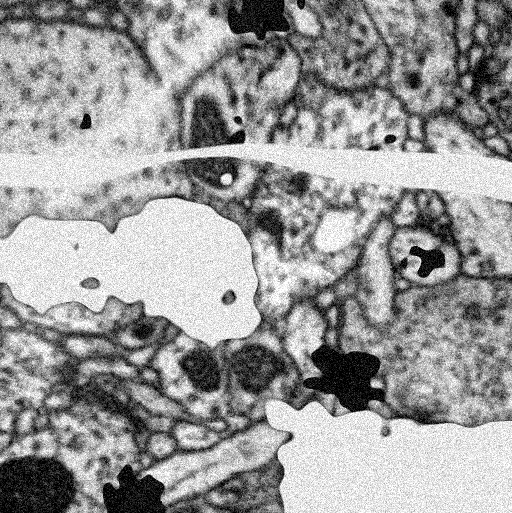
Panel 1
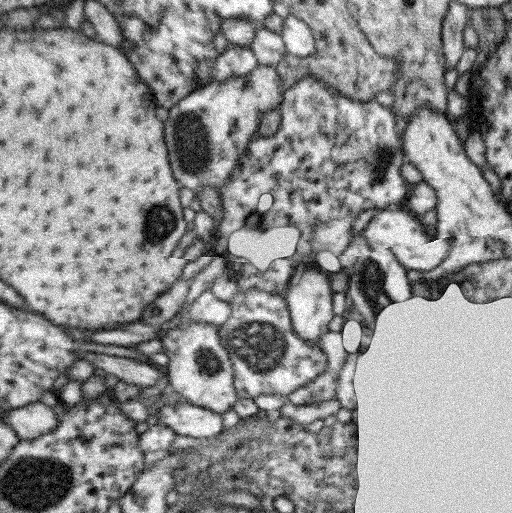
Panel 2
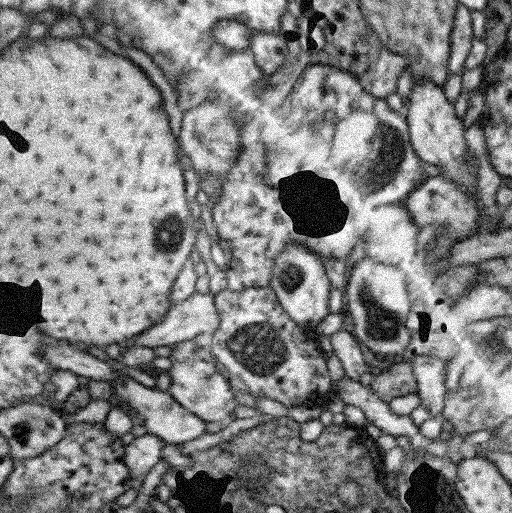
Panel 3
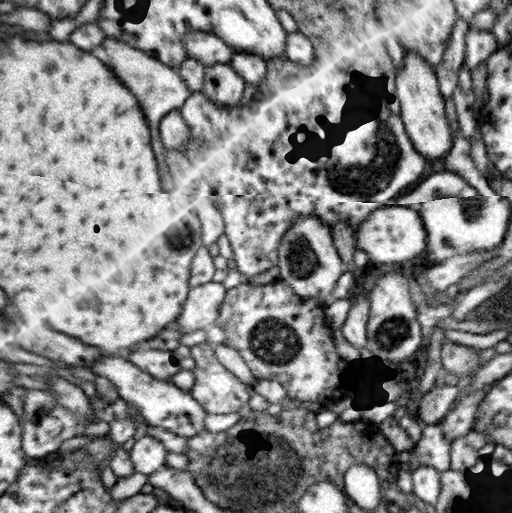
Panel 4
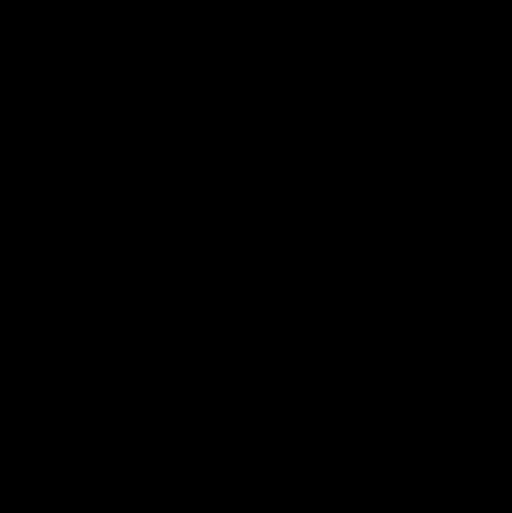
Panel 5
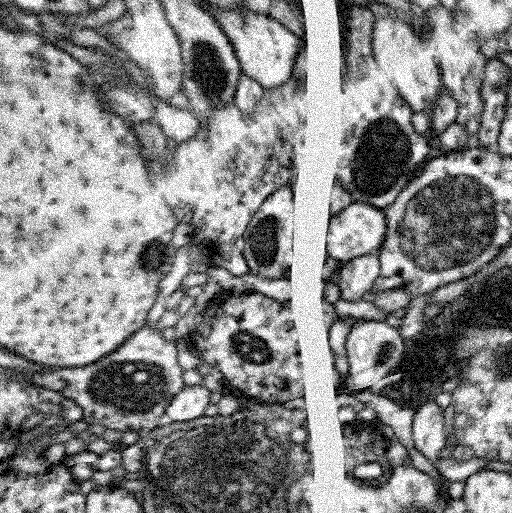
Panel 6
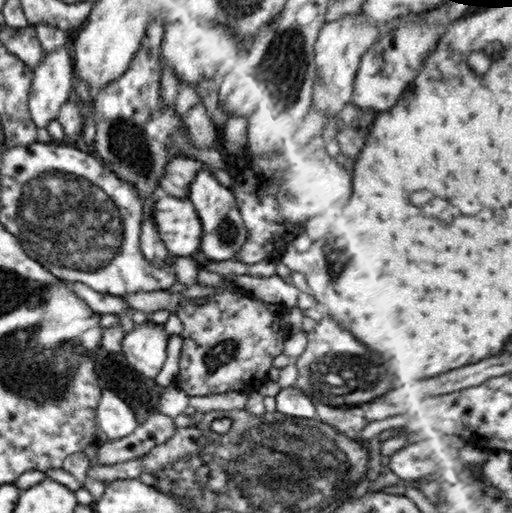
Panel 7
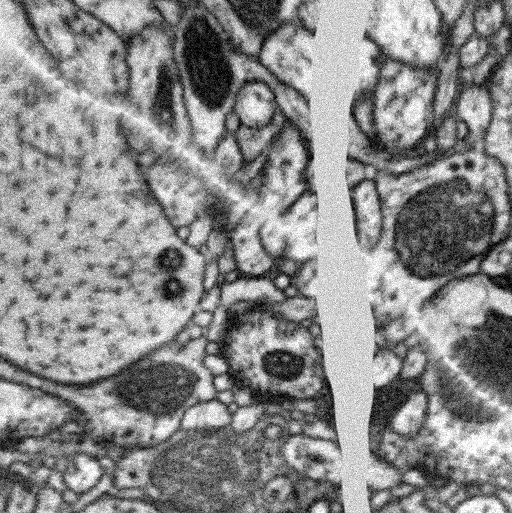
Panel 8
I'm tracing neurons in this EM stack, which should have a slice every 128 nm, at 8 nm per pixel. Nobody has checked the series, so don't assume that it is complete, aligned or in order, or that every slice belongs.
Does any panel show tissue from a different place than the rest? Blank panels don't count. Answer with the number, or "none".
none

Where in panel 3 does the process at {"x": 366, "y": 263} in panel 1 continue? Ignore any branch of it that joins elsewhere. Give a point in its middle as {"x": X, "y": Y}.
{"x": 375, "y": 297}

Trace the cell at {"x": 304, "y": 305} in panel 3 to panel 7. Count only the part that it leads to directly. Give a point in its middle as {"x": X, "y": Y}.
{"x": 223, "y": 233}

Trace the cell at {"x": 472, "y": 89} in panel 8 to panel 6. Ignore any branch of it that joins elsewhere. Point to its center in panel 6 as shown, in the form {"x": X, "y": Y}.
{"x": 464, "y": 66}

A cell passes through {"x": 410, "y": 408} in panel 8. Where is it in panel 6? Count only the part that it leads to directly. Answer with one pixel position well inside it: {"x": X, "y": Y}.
{"x": 429, "y": 434}

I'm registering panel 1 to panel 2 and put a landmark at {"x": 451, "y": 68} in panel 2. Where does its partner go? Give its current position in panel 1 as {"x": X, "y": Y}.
{"x": 464, "y": 60}

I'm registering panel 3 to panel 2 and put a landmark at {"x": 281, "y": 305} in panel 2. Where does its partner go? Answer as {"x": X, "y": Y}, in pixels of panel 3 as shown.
{"x": 276, "y": 310}

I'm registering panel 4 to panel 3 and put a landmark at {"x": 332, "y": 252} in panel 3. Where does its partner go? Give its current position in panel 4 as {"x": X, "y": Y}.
{"x": 345, "y": 246}

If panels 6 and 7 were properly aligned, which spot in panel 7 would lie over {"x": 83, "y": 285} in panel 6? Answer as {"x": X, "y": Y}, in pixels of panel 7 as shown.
{"x": 404, "y": 288}

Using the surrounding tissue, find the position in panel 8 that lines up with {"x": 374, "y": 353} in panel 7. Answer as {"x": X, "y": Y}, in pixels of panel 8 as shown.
{"x": 122, "y": 361}

